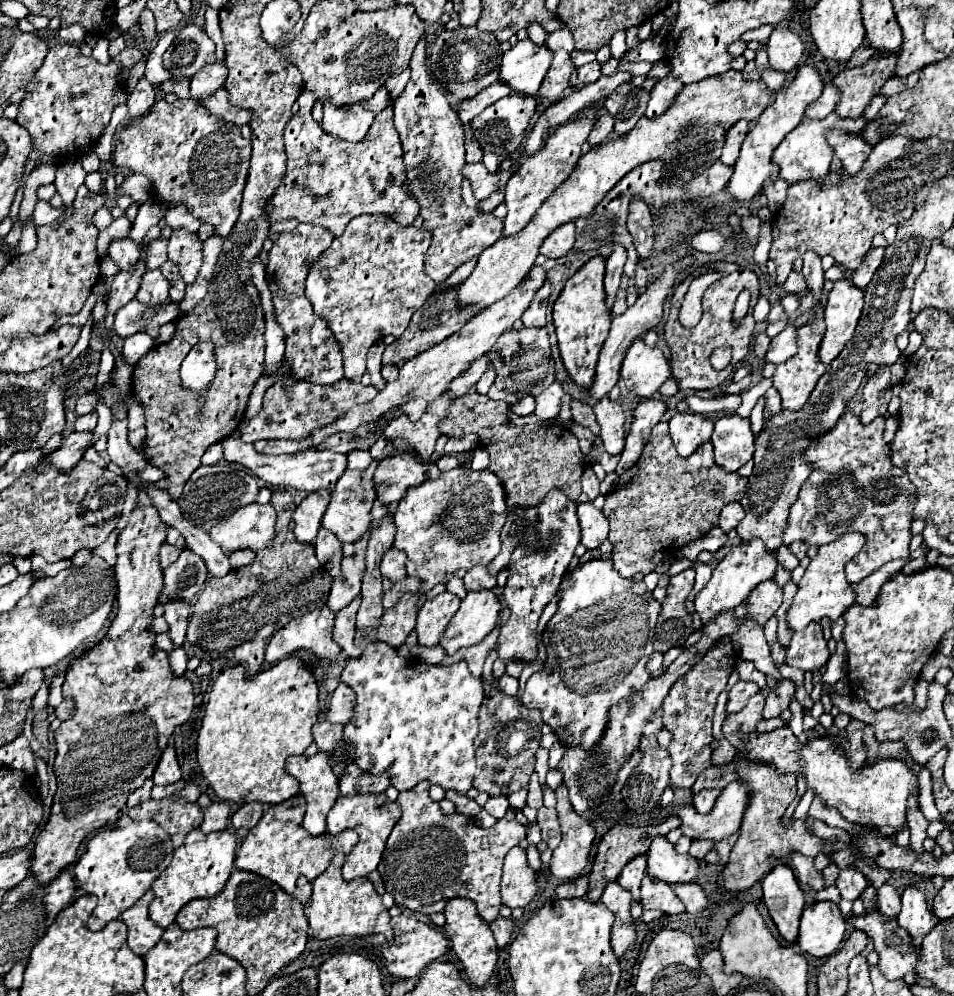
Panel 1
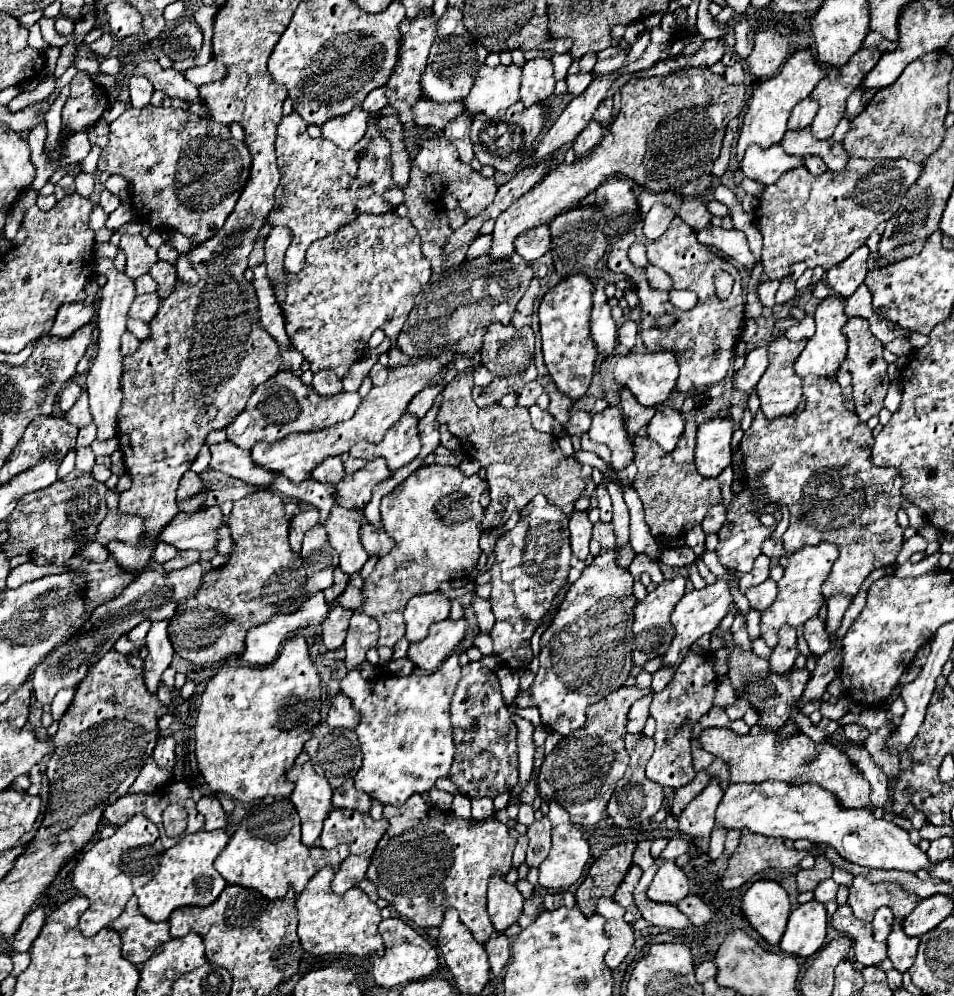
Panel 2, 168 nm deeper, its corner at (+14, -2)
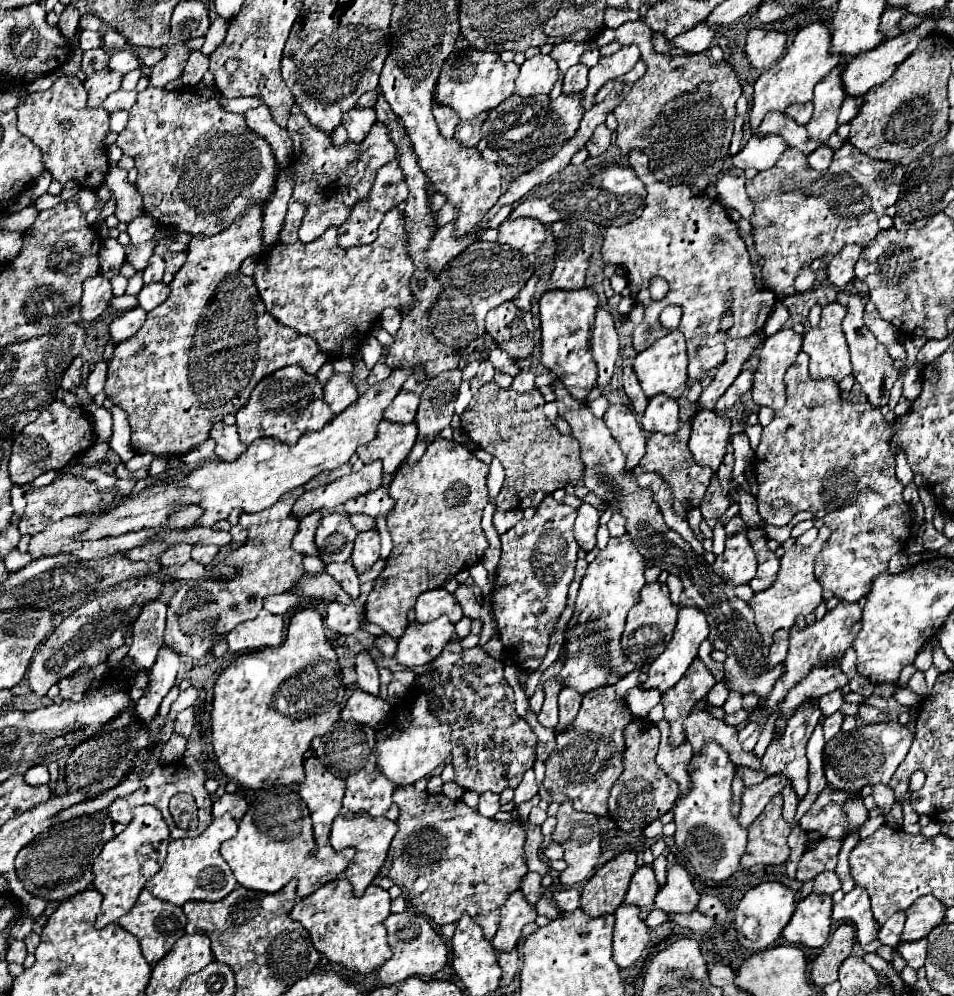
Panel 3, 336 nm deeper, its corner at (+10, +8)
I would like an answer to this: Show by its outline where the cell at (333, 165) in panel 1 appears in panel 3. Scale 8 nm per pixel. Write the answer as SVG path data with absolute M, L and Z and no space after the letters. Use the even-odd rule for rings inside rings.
M303 114L289 118L287 132L289 132L289 138L293 140L293 154L291 154L289 168L287 168L293 174L293 180L295 180L291 198L305 206L305 216L303 216L303 222L301 222L301 228L299 228L299 240L301 242L313 242L329 226L341 226L345 222L345 218L349 216L349 212L353 210L353 206L359 200L369 198L369 192L371 192L373 182L375 182L375 174L377 174L379 168L383 168L385 164L389 164L395 158L395 146L391 142L389 134L387 134L385 124L381 124L381 122L373 124L373 128L369 130L369 134L365 136L363 142L359 142L359 144L345 142L339 148L333 144L333 140L327 132L317 130L313 124L307 122L307 118L303 118Z

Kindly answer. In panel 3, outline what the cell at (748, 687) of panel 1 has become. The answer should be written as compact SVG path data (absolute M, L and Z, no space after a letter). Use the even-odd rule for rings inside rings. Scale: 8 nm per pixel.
M723 678L721 682L717 682L717 684L709 690L707 702L713 704L713 706L723 706L723 702L725 702L727 696L729 696L729 686L727 686L727 680Z

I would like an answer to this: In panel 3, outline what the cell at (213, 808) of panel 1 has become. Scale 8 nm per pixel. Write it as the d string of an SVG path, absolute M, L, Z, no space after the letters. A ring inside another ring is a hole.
M223 794L213 802L213 816L223 816L225 812L229 812L239 822L245 810L247 810L247 802L239 794Z

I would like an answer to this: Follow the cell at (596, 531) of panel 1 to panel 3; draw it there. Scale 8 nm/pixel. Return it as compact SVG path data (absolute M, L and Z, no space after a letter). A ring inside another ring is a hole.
M581 504L575 520L575 538L585 552L589 552L595 546L597 528L599 528L599 510L589 504Z

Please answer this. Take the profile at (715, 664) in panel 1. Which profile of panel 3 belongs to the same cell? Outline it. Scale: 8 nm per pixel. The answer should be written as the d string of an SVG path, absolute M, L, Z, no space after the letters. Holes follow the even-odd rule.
M695 658L693 664L687 668L683 678L661 694L661 704L665 708L665 720L671 726L669 742L681 746L685 742L685 718L695 710L695 706L707 698L709 690L715 686L715 678L709 668Z

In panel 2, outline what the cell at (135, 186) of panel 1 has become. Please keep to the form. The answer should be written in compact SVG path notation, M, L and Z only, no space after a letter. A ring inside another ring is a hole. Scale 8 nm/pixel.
M103 190L103 192L101 192L101 200L99 200L99 204L103 206L103 210L105 210L107 214L111 214L111 212L117 210L117 206L119 206L119 198L117 198L115 194L111 194L109 190Z

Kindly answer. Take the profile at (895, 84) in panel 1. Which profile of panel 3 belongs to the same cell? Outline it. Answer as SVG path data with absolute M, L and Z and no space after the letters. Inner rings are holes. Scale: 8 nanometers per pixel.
M847 96L847 98L845 98L845 102L843 102L843 106L841 106L839 124L849 122L851 118L855 118L861 106L863 106L863 96Z

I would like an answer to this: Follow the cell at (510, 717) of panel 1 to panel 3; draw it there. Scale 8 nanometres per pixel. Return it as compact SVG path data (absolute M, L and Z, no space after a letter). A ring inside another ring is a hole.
M459 640L449 642L441 652L441 658L435 658L435 664L429 670L441 670L441 678L445 678L445 722L453 726L453 768L455 782L465 790L475 790L477 794L491 790L499 794L503 788L517 788L523 774L535 762L535 744L537 736L529 728L529 724L515 712L513 704L513 688L503 676L503 664L481 648L461 650Z

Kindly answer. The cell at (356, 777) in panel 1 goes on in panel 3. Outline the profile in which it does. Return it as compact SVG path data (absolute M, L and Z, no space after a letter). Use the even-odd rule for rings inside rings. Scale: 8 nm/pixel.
M373 758L347 780L347 790L343 798L345 810L367 810L371 816L385 816L393 804L393 786L385 782L373 770Z

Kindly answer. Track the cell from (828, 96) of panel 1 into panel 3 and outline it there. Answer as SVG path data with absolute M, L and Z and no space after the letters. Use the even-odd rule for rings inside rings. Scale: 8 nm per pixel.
M811 102L789 106L789 110L785 110L785 114L791 116L797 124L807 124L811 120L811 112L813 112L813 104Z

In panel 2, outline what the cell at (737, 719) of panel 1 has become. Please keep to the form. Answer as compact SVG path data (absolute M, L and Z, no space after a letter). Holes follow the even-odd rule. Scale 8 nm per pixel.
M739 698L737 704L731 704L725 712L727 712L727 716L729 716L731 720L737 720L737 718L743 718L743 714L747 712L749 706L751 706L751 704L747 704L743 698Z

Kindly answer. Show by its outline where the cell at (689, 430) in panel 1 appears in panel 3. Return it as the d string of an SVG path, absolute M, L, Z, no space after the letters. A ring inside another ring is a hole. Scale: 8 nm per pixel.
M657 396L649 400L649 406L641 418L647 432L673 434L679 428L679 406L673 398Z

